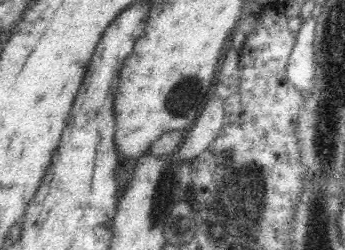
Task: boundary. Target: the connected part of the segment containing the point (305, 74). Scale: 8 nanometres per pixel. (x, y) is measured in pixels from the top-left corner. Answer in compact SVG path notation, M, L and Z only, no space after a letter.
M309 16L303 21L303 26L298 31L286 70L289 81L302 96L307 96L314 86L316 62L313 44L315 36L316 19Z

